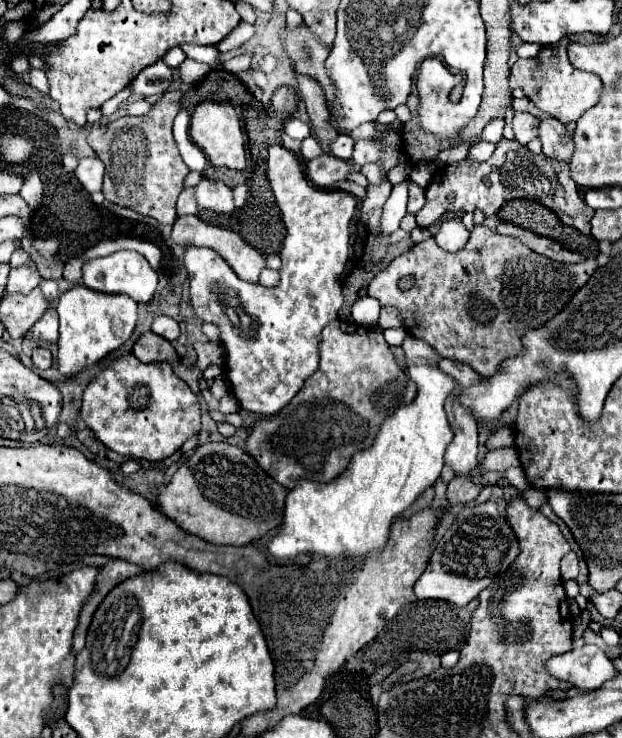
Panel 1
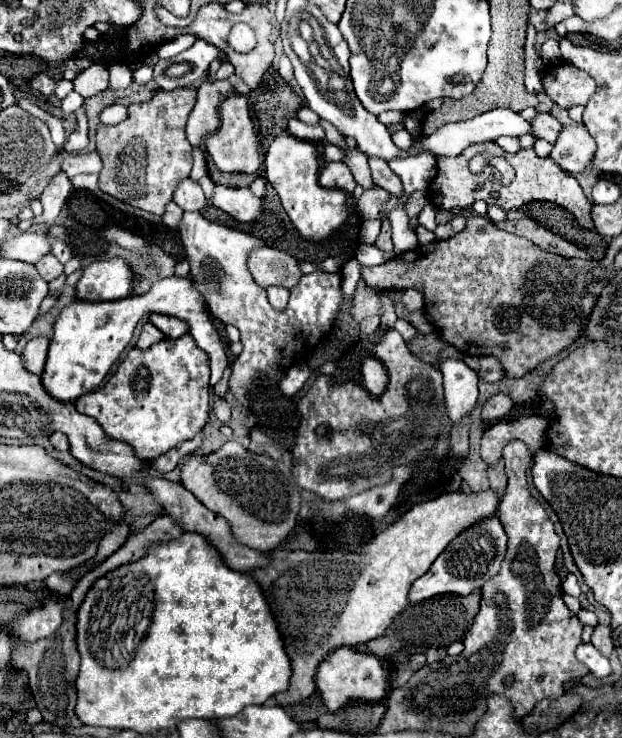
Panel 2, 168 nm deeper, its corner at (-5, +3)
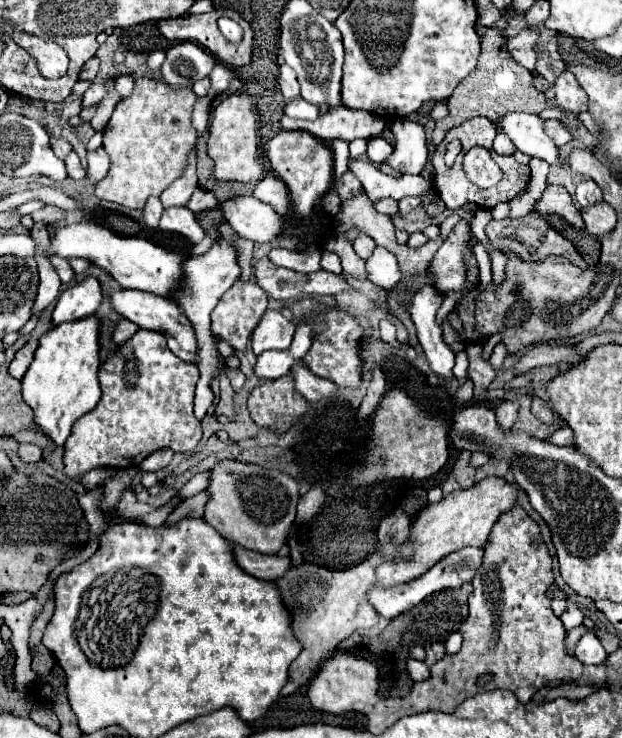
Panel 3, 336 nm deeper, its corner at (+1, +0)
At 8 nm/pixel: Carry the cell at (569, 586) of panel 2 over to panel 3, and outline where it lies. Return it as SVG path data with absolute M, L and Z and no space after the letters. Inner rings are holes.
M568 602L568 610L560 616L560 620L562 620L562 624L564 624L566 630L572 630L572 628L576 628L576 626L582 624L584 614L580 612L580 608L574 602Z

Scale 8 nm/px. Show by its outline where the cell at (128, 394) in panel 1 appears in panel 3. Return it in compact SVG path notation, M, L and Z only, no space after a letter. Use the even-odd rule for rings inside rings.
M140 328L126 344L118 344L116 352L110 352L106 362L100 368L100 386L102 398L98 406L82 416L74 424L74 432L64 444L64 474L70 480L80 480L92 468L134 468L146 456L160 448L170 448L174 452L192 452L202 438L200 422L194 418L194 388L198 380L198 370L192 364L184 364L174 356L162 332Z

